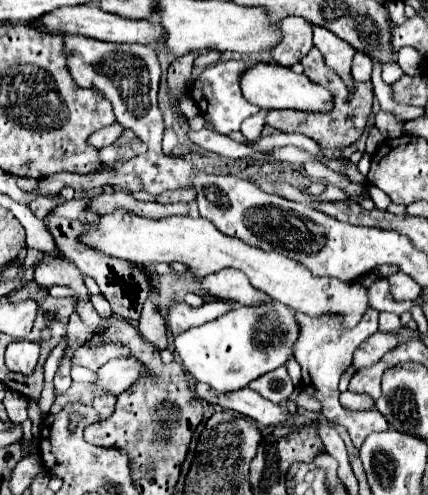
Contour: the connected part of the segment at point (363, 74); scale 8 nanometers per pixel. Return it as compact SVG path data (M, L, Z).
M357 52L355 58L353 58L353 78L357 82L369 80L371 78L371 68L373 68L373 60L367 54Z

